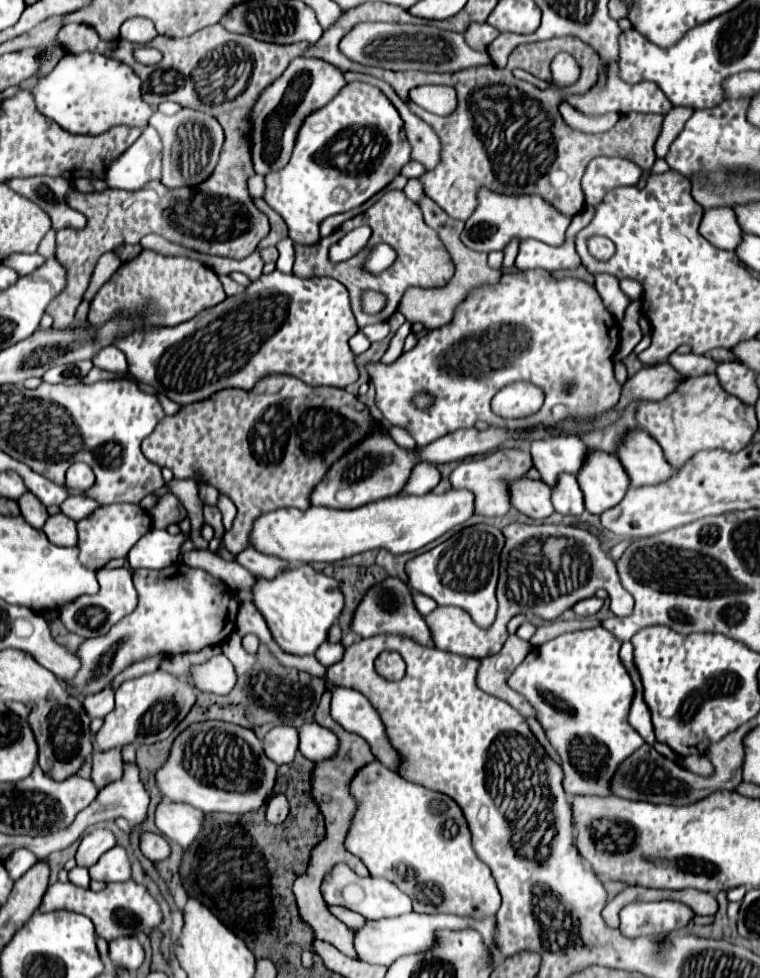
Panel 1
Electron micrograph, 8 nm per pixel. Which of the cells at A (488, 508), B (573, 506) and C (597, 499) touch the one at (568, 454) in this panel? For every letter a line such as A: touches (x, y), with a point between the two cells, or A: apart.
A: touches (530, 456)
B: touches (561, 473)
C: touches (582, 462)

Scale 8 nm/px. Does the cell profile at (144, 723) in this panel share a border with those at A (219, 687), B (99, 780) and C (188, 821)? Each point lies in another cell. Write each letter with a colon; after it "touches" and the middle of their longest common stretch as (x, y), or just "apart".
A: touches (190, 684)
B: touches (107, 750)
C: apart

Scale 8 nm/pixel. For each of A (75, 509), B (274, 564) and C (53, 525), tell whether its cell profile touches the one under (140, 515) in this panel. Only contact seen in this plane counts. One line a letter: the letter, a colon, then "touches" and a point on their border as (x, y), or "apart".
A: touches (88, 514)
B: apart
C: touches (77, 534)

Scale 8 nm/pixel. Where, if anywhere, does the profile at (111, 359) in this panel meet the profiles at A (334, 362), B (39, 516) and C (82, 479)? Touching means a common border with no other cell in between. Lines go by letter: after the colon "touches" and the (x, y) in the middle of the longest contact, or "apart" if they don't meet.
A: touches (125, 357)
B: apart
C: apart

